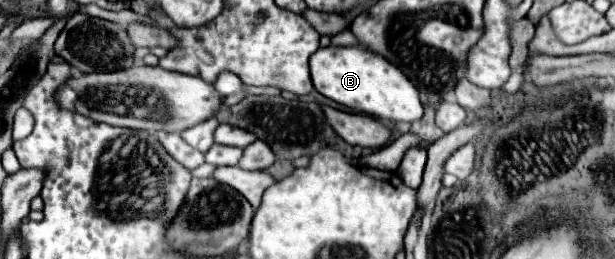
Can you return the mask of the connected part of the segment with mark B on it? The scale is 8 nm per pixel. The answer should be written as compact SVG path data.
M328 46L318 48L310 56L310 76L314 82L314 88L348 108L354 108L358 112L376 116L380 120L392 120L392 122L414 122L422 116L424 108L418 98L416 86L396 68L394 64L388 64L384 56L372 54L366 48L358 46Z

